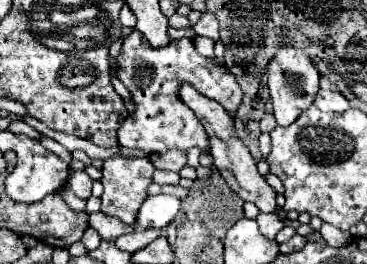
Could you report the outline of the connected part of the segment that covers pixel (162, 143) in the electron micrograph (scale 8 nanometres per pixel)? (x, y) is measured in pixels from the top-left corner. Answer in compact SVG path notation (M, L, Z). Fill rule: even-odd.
M134 30L124 38L120 56L116 60L118 60L118 78L128 88L134 102L134 112L122 122L118 130L118 142L126 148L138 148L148 154L166 152L172 148L188 150L192 146L198 146L204 152L210 150L204 126L178 96L178 88L182 82L192 82L196 90L220 102L230 114L234 114L242 102L242 90L234 74L230 74L228 68L200 56L192 40L188 38L174 40L170 42L170 46L164 48L152 48L144 42L142 34Z

